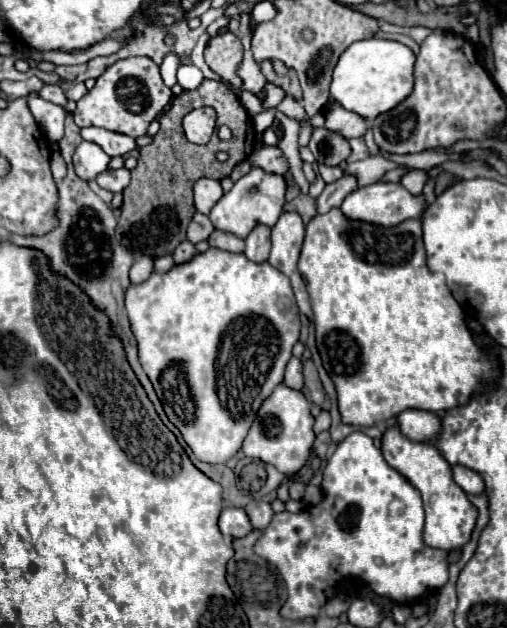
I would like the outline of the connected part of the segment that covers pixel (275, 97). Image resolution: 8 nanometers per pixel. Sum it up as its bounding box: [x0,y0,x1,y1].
[262,84,284,110]

